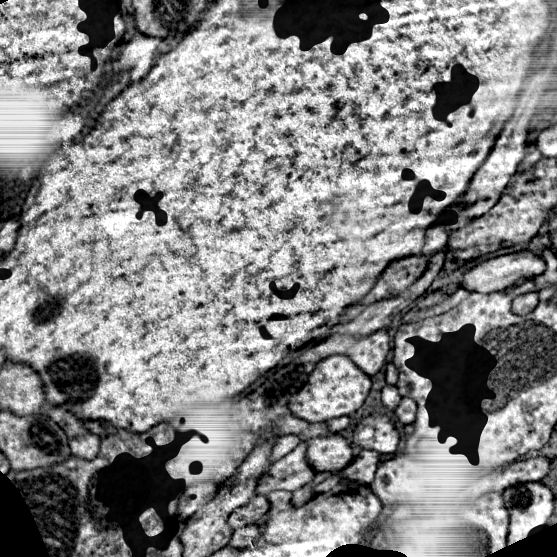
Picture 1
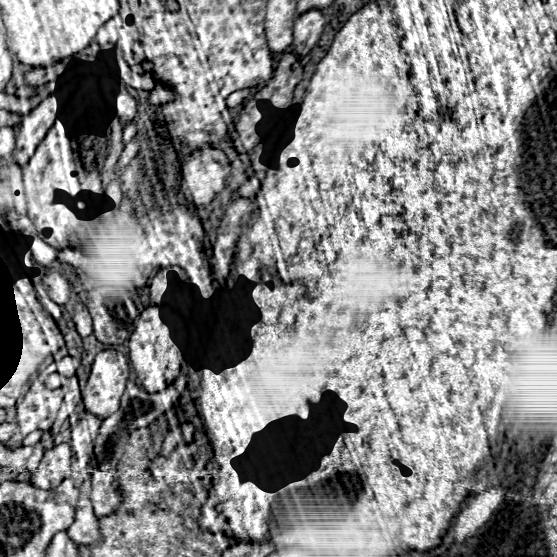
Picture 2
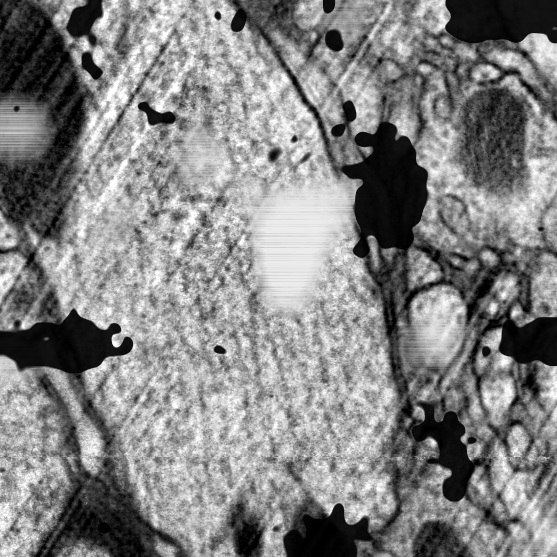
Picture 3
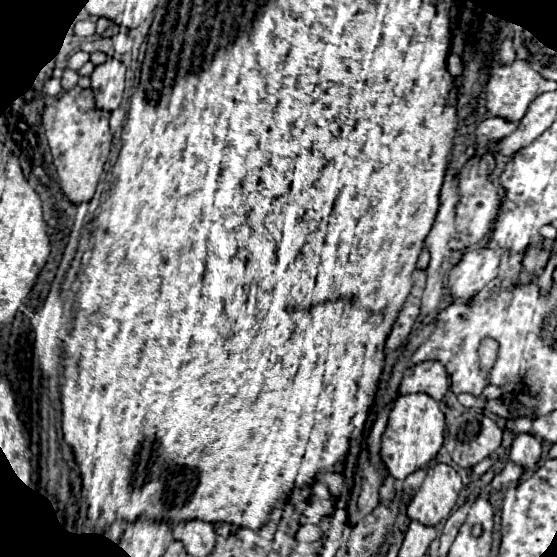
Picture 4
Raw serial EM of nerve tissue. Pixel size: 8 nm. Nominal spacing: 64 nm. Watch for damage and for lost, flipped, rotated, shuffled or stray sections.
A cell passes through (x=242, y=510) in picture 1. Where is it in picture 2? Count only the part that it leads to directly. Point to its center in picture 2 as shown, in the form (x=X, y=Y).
(x=54, y=468)

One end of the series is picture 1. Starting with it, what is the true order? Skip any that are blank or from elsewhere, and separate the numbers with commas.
1, 3, 4, 2

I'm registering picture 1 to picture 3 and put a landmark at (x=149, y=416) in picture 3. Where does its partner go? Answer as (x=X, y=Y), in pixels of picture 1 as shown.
(x=121, y=167)

